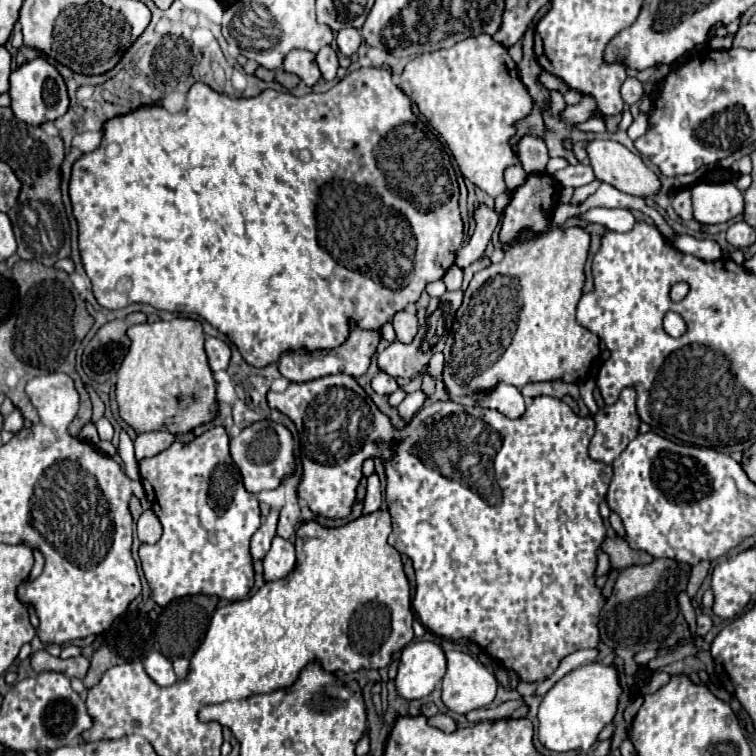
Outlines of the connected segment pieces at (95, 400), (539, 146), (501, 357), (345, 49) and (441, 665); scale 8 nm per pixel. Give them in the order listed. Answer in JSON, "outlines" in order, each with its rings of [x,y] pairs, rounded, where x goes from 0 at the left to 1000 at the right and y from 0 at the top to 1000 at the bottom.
{"outlines":[[[[114,509],[114,515],[116,515],[116,522],[122,528],[122,560],[130,560],[130,554],[138,549],[138,533],[119,509]]],[[[690,181],[688,189],[685,189],[685,208],[688,208],[688,216],[693,221],[693,226],[698,231],[706,231],[706,229],[717,229],[722,216],[725,216],[725,200],[722,200],[722,189],[712,181]]],[[[754,300],[749,306],[733,303],[722,311],[675,324],[661,348],[653,348],[624,366],[619,382],[614,385],[614,401],[606,409],[595,438],[601,459],[595,459],[595,448],[587,459],[590,475],[585,504],[595,528],[643,520],[664,504],[680,512],[735,501],[749,507],[775,504],[775,493],[780,491],[786,475],[794,470],[791,446],[762,425],[762,398],[770,390],[778,327],[780,311],[770,300]]],[[[458,36],[458,38],[450,38],[444,54],[447,54],[447,65],[450,65],[458,75],[466,75],[466,73],[474,67],[476,57],[479,57],[479,46],[476,46],[474,38]]],[[[548,848],[534,856],[526,893],[521,898],[524,917],[537,925],[558,925],[574,914],[590,890],[587,861],[571,848]]]]}

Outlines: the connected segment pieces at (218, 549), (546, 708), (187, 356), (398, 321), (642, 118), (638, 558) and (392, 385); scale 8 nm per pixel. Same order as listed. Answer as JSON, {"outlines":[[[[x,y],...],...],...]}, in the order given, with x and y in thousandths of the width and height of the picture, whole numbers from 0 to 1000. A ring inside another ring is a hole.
{"outlines":[[[[280,565],[251,586],[233,583],[217,599],[185,610],[193,657],[201,668],[201,676],[212,687],[217,705],[204,724],[185,724],[183,737],[190,763],[201,779],[201,792],[212,803],[246,787],[278,787],[299,795],[317,795],[336,776],[331,713],[344,697],[344,671],[341,660],[320,642],[320,628],[304,604],[302,583],[304,581],[296,565]]],[[[778,877],[754,888],[738,903],[733,903],[733,909],[720,919],[714,930],[714,983],[733,996],[746,996],[757,991],[778,993],[788,983],[791,970],[799,964],[799,959],[812,951],[820,914],[823,911],[817,906],[817,890],[810,880]]],[[[233,419],[225,425],[175,430],[167,443],[172,446],[172,462],[156,488],[153,504],[153,533],[161,557],[180,573],[193,570],[222,570],[228,575],[243,575],[262,562],[278,560],[288,549],[286,504],[275,485],[270,467],[270,438],[262,422]]],[[[529,411],[524,414],[524,419],[519,422],[521,438],[524,438],[524,448],[529,454],[542,454],[553,438],[553,422],[550,422],[550,411]]],[[[847,149],[844,155],[839,155],[836,165],[831,168],[831,181],[844,184],[844,181],[849,181],[854,176],[854,171],[857,171],[857,152]]],[[[802,713],[794,726],[807,737],[807,747],[815,755],[823,755],[836,747],[857,747],[865,742],[862,734],[852,729],[839,729],[825,713]]],[[[500,491],[500,496],[492,501],[492,515],[500,520],[500,522],[516,522],[526,515],[526,507],[521,499],[513,499],[511,493]]]]}

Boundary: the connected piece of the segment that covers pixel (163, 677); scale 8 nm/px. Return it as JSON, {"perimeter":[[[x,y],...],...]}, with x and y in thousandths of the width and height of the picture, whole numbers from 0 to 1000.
{"perimeter":[[[201,861],[193,872],[190,872],[190,885],[193,890],[214,909],[220,906],[230,906],[235,901],[230,885],[228,885],[228,877],[209,861]]]}

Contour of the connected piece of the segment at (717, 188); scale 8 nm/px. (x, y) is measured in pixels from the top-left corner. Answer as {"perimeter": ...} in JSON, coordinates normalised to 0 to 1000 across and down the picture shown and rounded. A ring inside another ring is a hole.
{"perimeter":[[[921,242],[913,253],[918,290],[926,295],[960,295],[984,279],[981,255],[968,242]]]}

